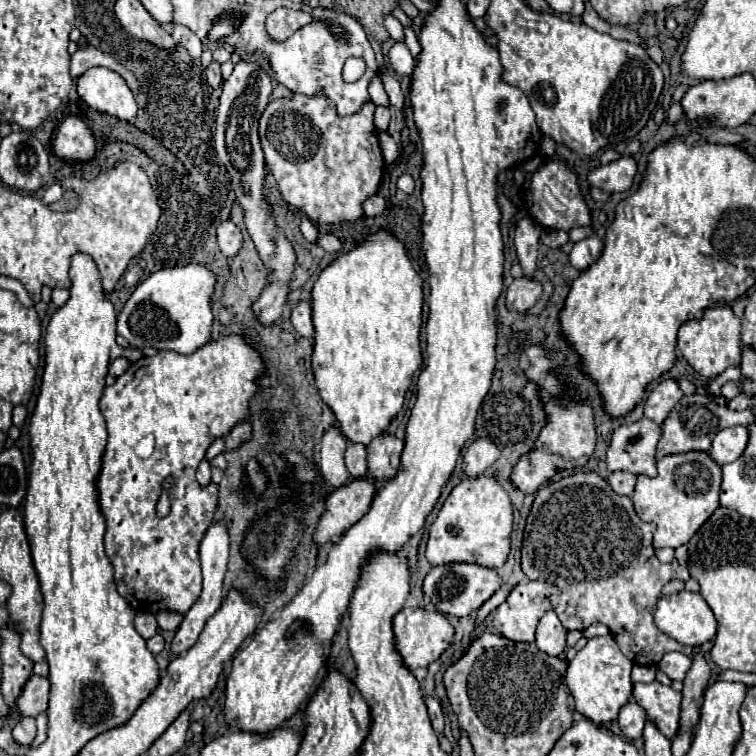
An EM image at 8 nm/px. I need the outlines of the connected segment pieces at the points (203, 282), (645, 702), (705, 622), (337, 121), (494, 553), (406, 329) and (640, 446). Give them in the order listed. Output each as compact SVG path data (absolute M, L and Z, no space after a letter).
M200 264L154 272L138 284L118 314L118 334L124 336L134 348L152 346L156 350L176 350L180 354L196 352L210 340L210 296L214 292L214 284L216 276Z
M654 680L650 684L634 684L632 698L646 710L648 718L666 738L674 738L678 732L678 714L682 700L680 692Z
M682 590L658 600L656 626L686 646L702 646L716 636L716 618L698 592Z
M304 94L272 100L266 106L260 118L260 142L266 164L276 178L282 198L290 206L304 212L312 222L316 224L354 222L364 214L362 204L378 192L384 170L384 156L378 144L378 130L374 126L374 110L376 104L366 102L356 114L340 116L336 114L336 106L332 106L332 100L324 96L308 98Z
M492 476L462 480L442 504L430 526L426 558L432 566L472 562L484 568L500 568L510 552L512 506L504 488Z
M384 230L370 234L356 250L338 256L314 282L312 320L316 336L312 370L320 396L334 412L340 430L348 440L368 446L368 442L380 436L388 428L390 420L400 412L412 376L422 364L422 302L422 278L412 268L404 246Z
M650 418L622 424L614 430L608 448L608 470L626 470L632 474L656 476L656 444L662 428Z

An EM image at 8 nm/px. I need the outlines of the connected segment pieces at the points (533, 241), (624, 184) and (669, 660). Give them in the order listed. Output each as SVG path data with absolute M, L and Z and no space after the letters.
M530 216L522 218L516 226L514 245L518 252L520 266L524 270L524 276L528 278L532 278L536 270L536 256L538 256L541 232L542 226L538 226Z
M622 156L606 166L598 166L588 174L588 182L606 192L624 192L630 190L636 176L636 160L632 156Z
M668 652L658 664L658 668L662 672L666 672L670 680L684 680L690 666L692 666L692 660L688 656L684 656L682 652Z

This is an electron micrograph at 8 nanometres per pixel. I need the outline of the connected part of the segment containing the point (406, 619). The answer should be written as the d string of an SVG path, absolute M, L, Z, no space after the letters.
M404 608L394 618L394 634L396 634L396 648L410 670L420 666L428 666L436 662L452 644L454 640L454 626L448 622L444 614L438 610L424 610L424 608Z

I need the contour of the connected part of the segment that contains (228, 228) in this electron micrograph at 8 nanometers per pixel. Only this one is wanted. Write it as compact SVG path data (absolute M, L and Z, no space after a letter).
M226 220L226 222L220 222L218 230L216 230L216 238L218 238L218 248L220 252L226 256L226 258L234 258L236 252L240 250L242 246L242 234L240 230L236 228L234 222Z

